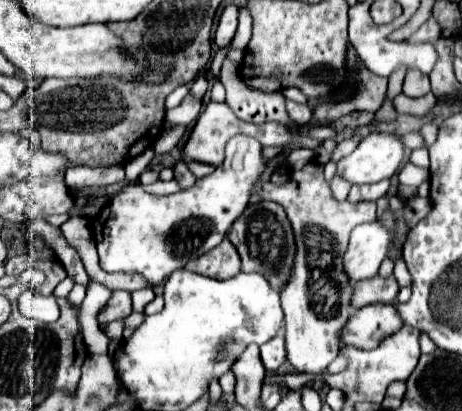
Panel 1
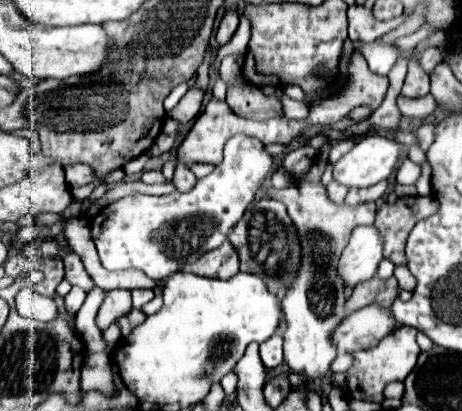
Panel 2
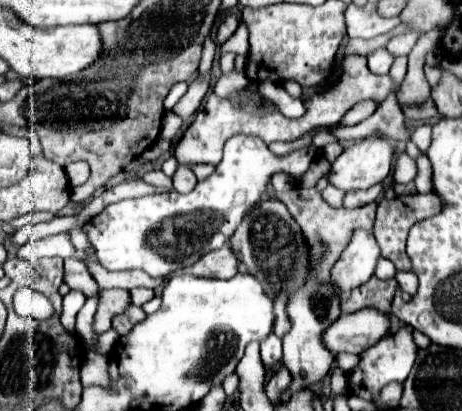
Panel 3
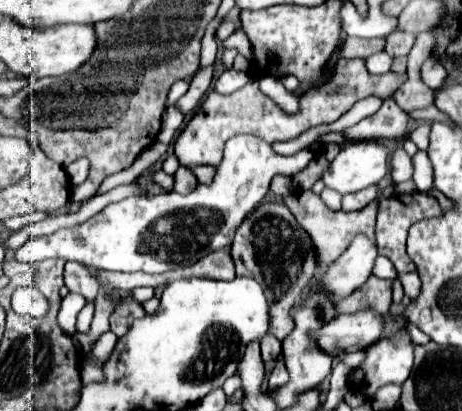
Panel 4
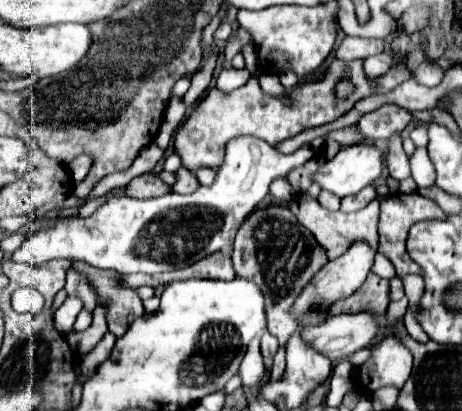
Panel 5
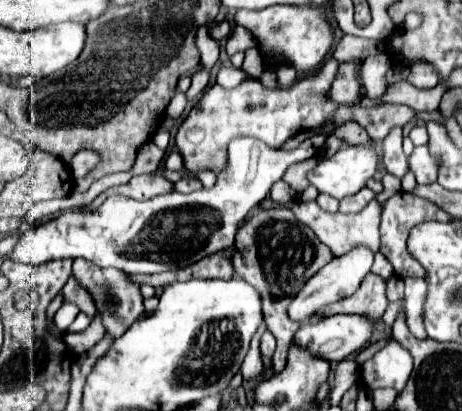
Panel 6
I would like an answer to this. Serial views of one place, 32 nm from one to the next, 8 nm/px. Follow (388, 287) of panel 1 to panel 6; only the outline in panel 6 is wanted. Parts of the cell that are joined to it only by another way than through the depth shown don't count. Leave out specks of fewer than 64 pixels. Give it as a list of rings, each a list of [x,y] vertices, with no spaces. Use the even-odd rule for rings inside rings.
[[[368,274],[362,282],[362,286],[346,300],[336,304],[334,312],[346,312],[346,314],[364,314],[372,320],[378,320],[388,306],[386,298],[386,280]]]

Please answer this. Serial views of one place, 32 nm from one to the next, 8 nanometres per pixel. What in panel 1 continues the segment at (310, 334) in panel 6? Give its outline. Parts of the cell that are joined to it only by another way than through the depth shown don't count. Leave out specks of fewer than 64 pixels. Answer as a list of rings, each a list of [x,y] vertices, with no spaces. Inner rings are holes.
[[[370,304],[352,314],[346,328],[342,330],[342,342],[354,344],[362,350],[372,350],[380,340],[392,336],[404,326],[396,316],[394,304]]]

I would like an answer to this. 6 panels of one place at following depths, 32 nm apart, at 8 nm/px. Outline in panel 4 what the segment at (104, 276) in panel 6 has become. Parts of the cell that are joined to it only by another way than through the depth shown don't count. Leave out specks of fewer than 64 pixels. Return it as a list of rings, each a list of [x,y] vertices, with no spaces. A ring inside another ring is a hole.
[[[128,294],[126,300],[124,300],[124,304],[112,314],[112,318],[110,318],[110,328],[112,328],[112,332],[114,332],[116,336],[124,336],[124,334],[130,330],[132,322],[138,320],[138,318],[144,318],[144,316],[146,316],[144,308]]]

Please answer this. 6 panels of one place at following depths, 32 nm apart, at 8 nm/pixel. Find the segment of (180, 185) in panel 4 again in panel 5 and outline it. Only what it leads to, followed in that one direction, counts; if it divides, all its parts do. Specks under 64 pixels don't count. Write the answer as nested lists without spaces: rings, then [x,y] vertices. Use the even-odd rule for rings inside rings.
[[[180,168],[178,172],[176,172],[176,184],[172,186],[172,190],[174,192],[184,192],[184,190],[196,190],[200,184],[198,184],[198,180],[196,180],[196,176],[188,170],[188,168]]]

